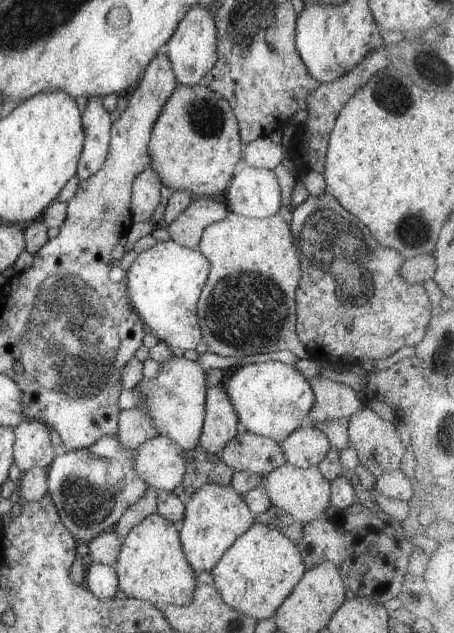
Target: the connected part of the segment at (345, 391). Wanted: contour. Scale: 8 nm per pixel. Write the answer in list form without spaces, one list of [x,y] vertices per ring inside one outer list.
[[[320,375],[306,380],[315,396],[315,403],[307,415],[307,421],[348,418],[365,407],[357,399],[353,386],[346,386]]]

